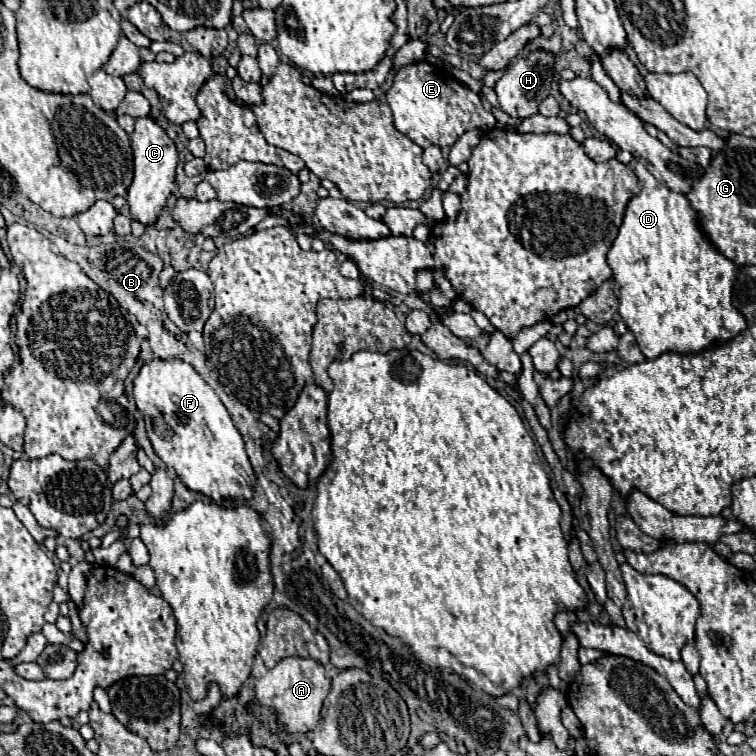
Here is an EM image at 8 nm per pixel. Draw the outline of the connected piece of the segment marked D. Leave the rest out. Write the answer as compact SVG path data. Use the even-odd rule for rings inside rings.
M635 160L629 162L629 168L639 178L641 192L629 200L619 234L607 254L623 322L635 334L641 352L649 360L661 356L663 352L697 354L707 348L721 346L715 342L729 342L747 328L745 318L731 304L731 288L737 276L737 266L725 258L701 230L699 216L691 208L685 194L673 192L665 184L657 182L657 178Z

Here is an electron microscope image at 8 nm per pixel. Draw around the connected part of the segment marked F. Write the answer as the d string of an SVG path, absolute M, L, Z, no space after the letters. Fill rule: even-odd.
M153 358L133 380L133 398L145 418L145 430L155 454L175 468L181 482L209 498L251 498L255 472L245 452L243 438L215 390L199 372L179 358Z

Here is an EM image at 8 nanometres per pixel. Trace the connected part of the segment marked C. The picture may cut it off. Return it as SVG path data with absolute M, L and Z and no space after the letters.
M149 116L135 120L135 130L131 134L131 148L133 148L133 184L127 194L127 202L131 208L131 216L143 224L153 224L161 214L167 198L173 194L175 186L175 168L179 162L175 142L167 136L167 132Z

